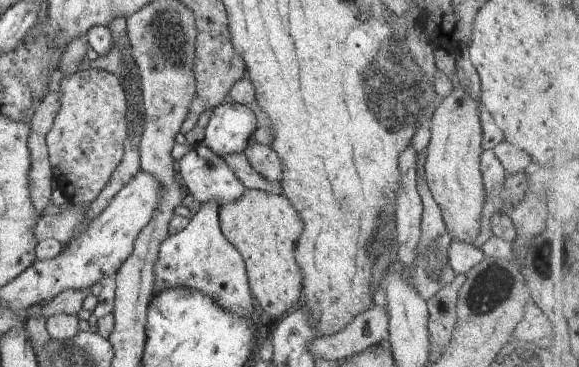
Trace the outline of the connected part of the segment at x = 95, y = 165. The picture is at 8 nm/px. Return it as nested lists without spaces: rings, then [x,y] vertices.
[[[98,68],[76,71],[63,77],[55,88],[55,99],[60,103],[54,125],[46,135],[48,159],[52,167],[55,186],[59,187],[70,204],[94,202],[110,182],[112,173],[120,165],[126,147],[128,129],[128,102],[122,81],[114,73]]]

